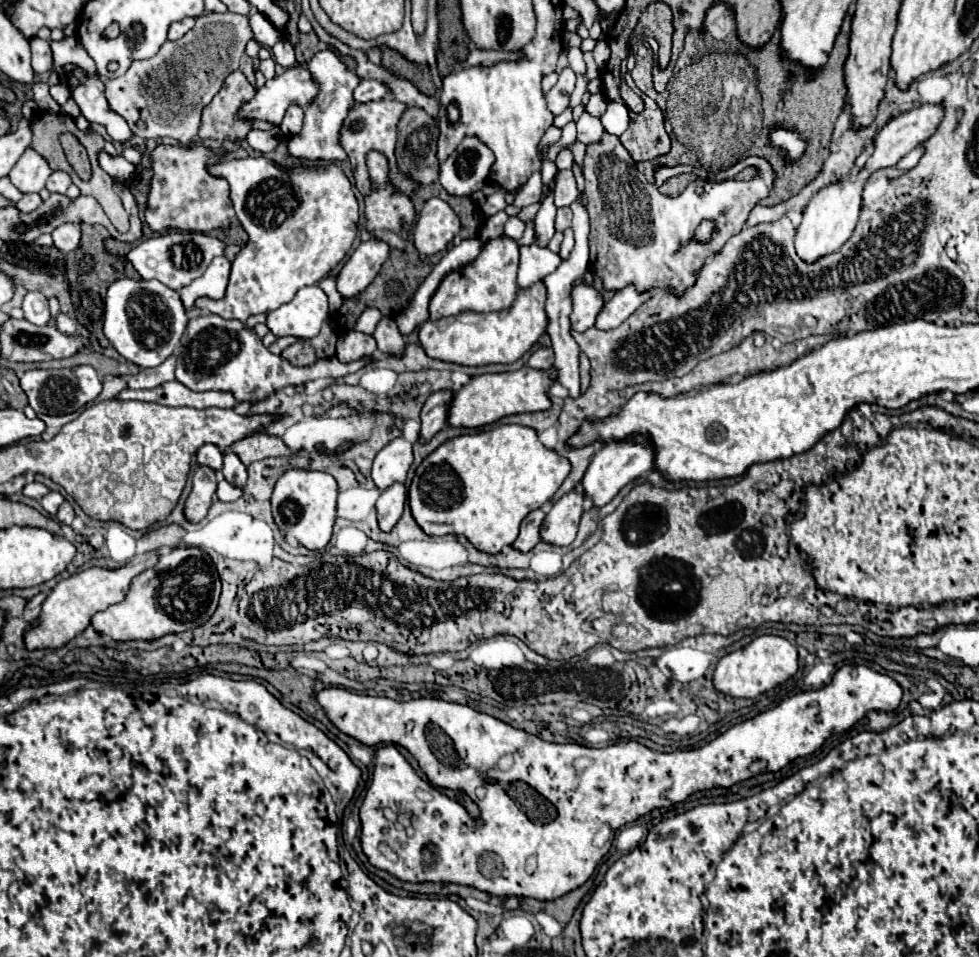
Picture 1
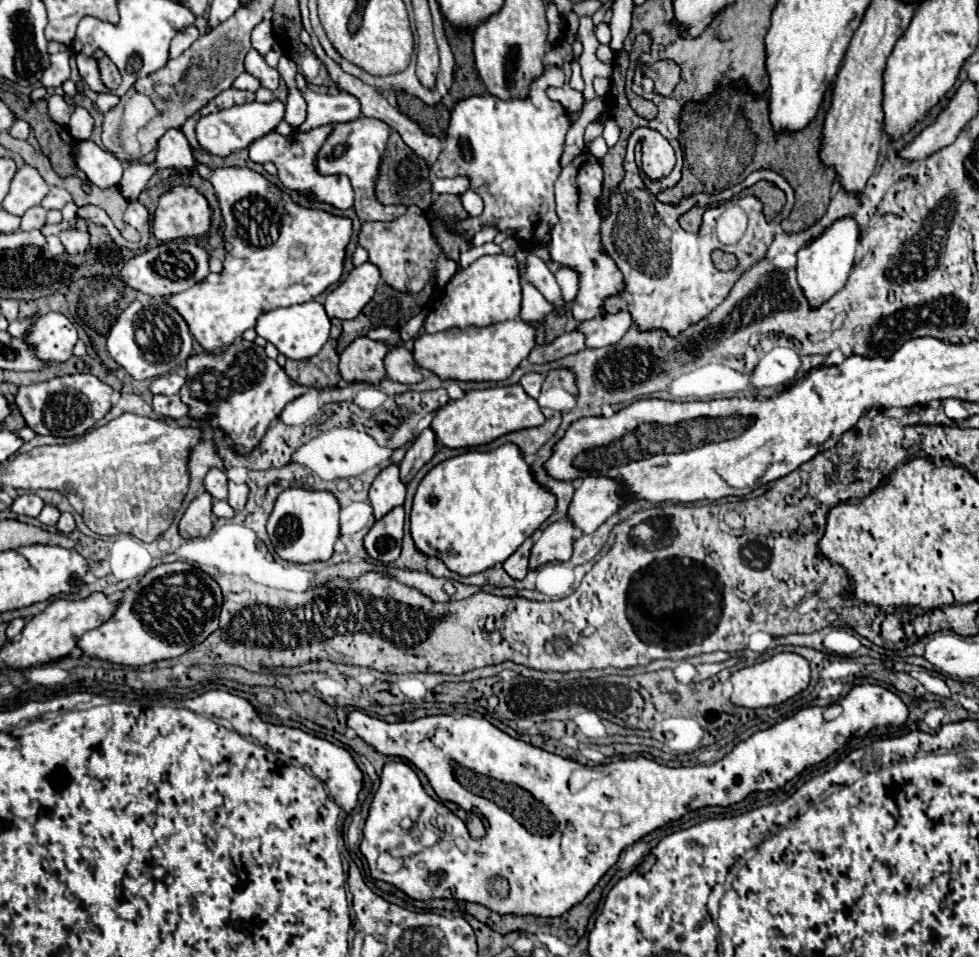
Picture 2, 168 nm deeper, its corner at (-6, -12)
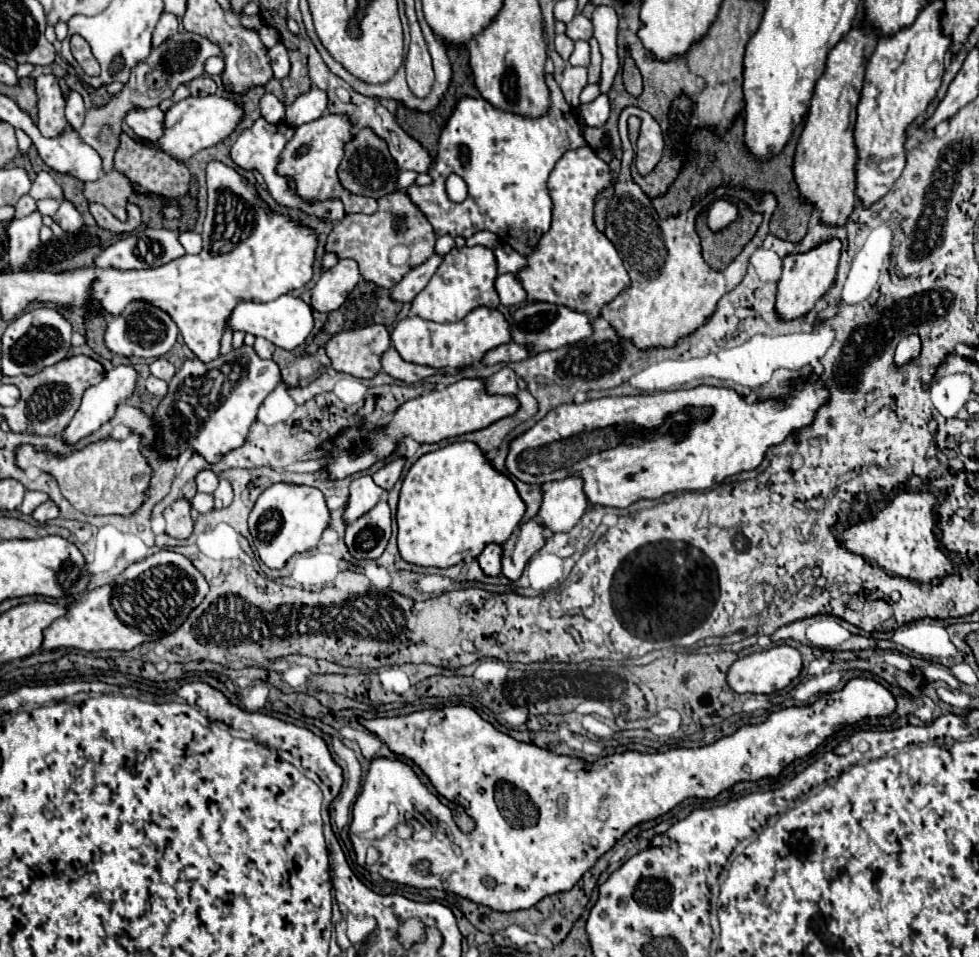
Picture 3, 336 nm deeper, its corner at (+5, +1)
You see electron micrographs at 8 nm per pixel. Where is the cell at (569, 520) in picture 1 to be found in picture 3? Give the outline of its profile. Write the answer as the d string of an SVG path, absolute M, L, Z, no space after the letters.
M531 519L523 525L519 525L509 541L503 545L503 575L507 575L511 581L517 581L531 559L533 553L545 547L545 527Z

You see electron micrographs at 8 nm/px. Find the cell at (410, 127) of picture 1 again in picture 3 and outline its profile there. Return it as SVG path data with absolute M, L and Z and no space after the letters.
M373 129L357 131L353 141L345 145L345 157L339 165L339 179L341 185L351 193L379 199L397 191L397 177L399 169L397 165L393 165L393 157L389 157L389 147L385 145L385 141L381 141L381 137L373 133Z

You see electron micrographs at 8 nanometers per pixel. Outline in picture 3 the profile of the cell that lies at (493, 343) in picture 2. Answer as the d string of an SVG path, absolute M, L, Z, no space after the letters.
M477 307L457 323L435 323L421 317L407 317L395 325L395 329L391 331L391 341L399 355L409 363L427 365L433 369L461 369L479 363L487 351L509 343L511 337L509 323L501 311L491 307Z

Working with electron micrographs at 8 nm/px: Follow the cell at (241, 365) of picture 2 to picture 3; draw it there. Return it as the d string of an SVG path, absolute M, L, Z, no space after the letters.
M241 345L239 349L231 349L227 355L219 355L211 363L203 363L201 359L185 359L185 367L177 371L177 375L171 379L169 393L163 397L157 415L153 417L155 423L161 423L165 429L163 435L157 439L157 449L165 455L177 457L185 447L191 447L193 451L201 453L209 463L217 463L225 453L231 449L237 449L245 443L245 437L249 433L251 423L257 417L259 405L265 401L265 397L281 383L281 371L279 365L273 359L261 359L253 347Z

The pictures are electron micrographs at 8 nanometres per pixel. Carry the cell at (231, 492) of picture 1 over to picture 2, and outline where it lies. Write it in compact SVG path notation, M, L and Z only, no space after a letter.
M220 500L220 502L214 502L212 504L212 514L218 516L218 518L232 518L234 516L234 510L228 506L226 500Z

